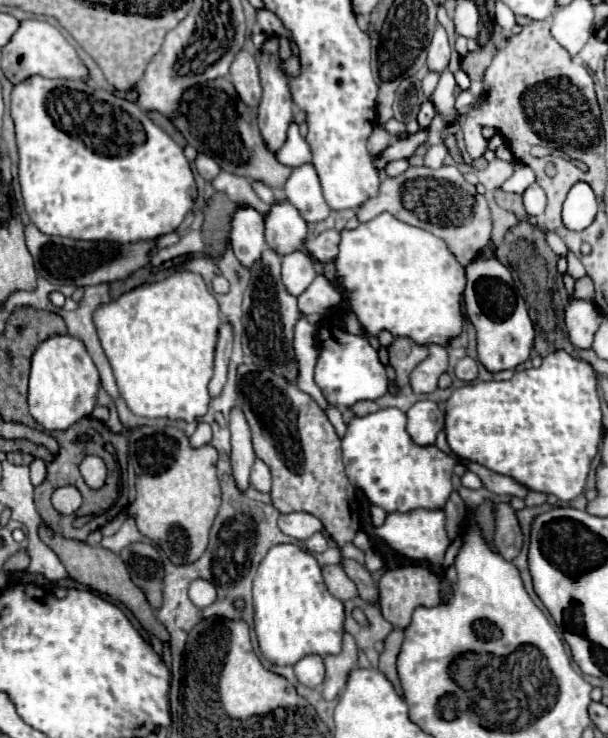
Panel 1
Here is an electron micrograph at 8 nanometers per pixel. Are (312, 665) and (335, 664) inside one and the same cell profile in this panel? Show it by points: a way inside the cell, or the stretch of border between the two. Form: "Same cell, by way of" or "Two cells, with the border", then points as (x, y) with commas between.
Two cells, with the border (320, 689), (325, 679), (325, 665), (323, 658)

